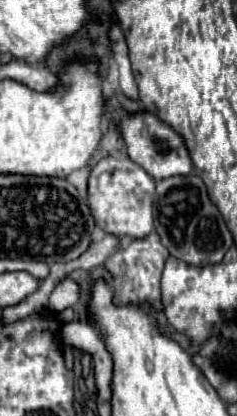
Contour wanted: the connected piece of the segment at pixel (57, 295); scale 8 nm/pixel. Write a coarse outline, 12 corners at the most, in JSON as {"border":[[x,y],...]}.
{"border":[[72,277],[56,283],[50,295],[50,311],[74,307],[80,285]]}

